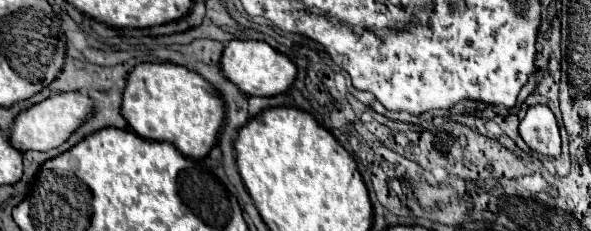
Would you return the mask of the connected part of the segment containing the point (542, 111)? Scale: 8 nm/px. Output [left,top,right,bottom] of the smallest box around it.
[520,105,562,157]

